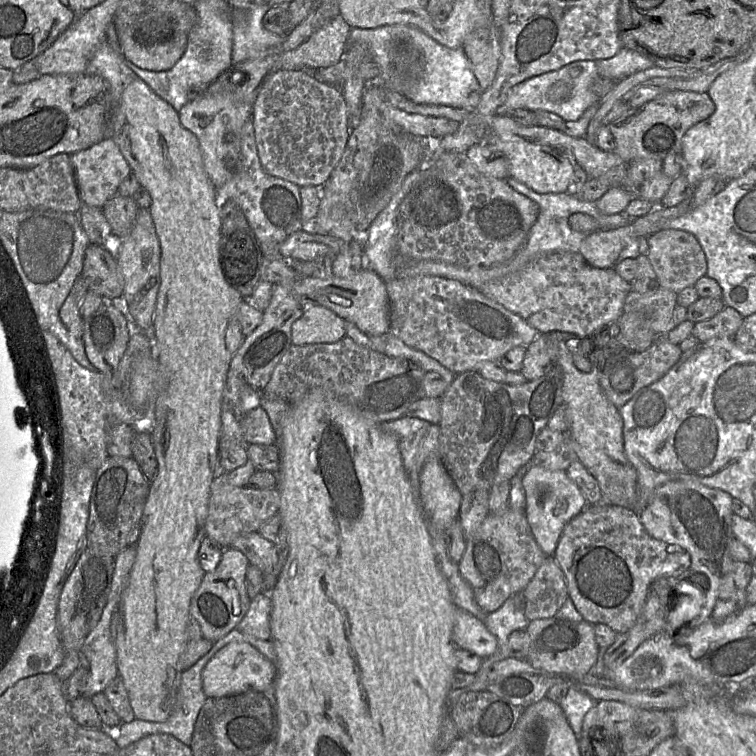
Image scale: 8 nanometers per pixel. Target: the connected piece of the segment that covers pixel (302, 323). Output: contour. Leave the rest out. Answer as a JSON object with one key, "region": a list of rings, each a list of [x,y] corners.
{"region":[[[309,306],[304,309],[291,328],[293,345],[317,343],[334,343],[345,337],[345,320],[332,310],[320,306]]]}

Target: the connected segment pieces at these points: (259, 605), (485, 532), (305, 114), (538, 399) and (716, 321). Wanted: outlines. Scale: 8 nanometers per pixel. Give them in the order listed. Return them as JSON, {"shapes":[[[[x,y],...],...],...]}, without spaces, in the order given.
{"shapes":[[[[261,592],[250,602],[247,613],[236,628],[257,639],[270,640],[270,615],[270,594]]],[[[509,508],[503,514],[486,515],[476,531],[466,539],[458,569],[471,587],[479,607],[491,613],[511,596],[521,595],[546,557],[531,532],[525,512]]],[[[278,69],[264,80],[252,110],[255,141],[263,169],[301,186],[323,186],[340,162],[350,136],[350,117],[339,87],[322,83],[310,71]]],[[[555,366],[543,377],[519,385],[488,380],[475,371],[456,374],[439,398],[441,420],[438,425],[438,456],[461,495],[477,488],[490,490],[496,484],[511,480],[520,469],[530,466],[536,452],[537,436],[547,428],[554,412],[563,405],[562,387],[563,373]]],[[[725,306],[718,314],[709,320],[694,323],[692,334],[705,343],[717,338],[735,339],[743,324],[744,317],[730,306]]]]}

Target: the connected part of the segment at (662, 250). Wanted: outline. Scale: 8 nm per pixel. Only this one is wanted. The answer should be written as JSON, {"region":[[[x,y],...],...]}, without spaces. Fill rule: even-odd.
{"region":[[[666,228],[648,236],[647,243],[647,256],[660,287],[678,294],[687,287],[695,286],[698,279],[707,275],[705,253],[693,234],[684,230]]]}

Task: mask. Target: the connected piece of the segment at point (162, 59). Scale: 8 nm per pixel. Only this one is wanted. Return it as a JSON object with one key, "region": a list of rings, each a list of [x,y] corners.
{"region":[[[125,32],[117,35],[125,60],[153,71],[172,68],[183,55],[188,43],[188,35],[174,36],[153,44],[144,43]]]}

